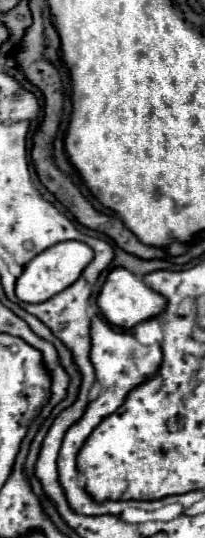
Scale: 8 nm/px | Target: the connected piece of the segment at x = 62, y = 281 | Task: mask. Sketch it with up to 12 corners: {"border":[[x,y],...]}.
{"border":[[85,242],[37,254],[17,280],[21,302],[39,304],[75,284],[95,258]]}

